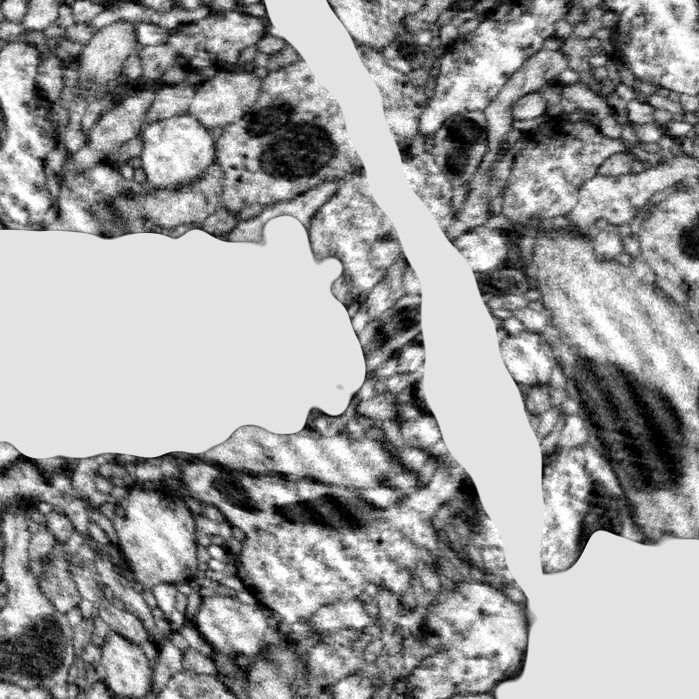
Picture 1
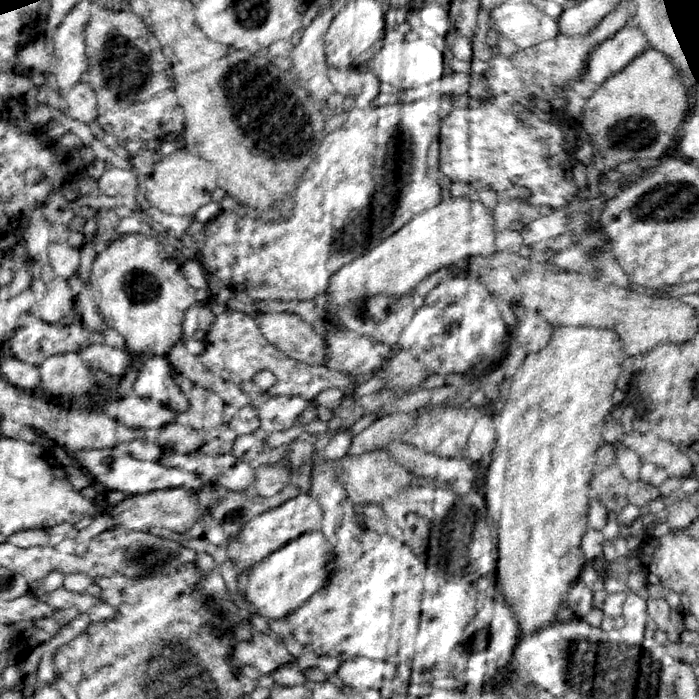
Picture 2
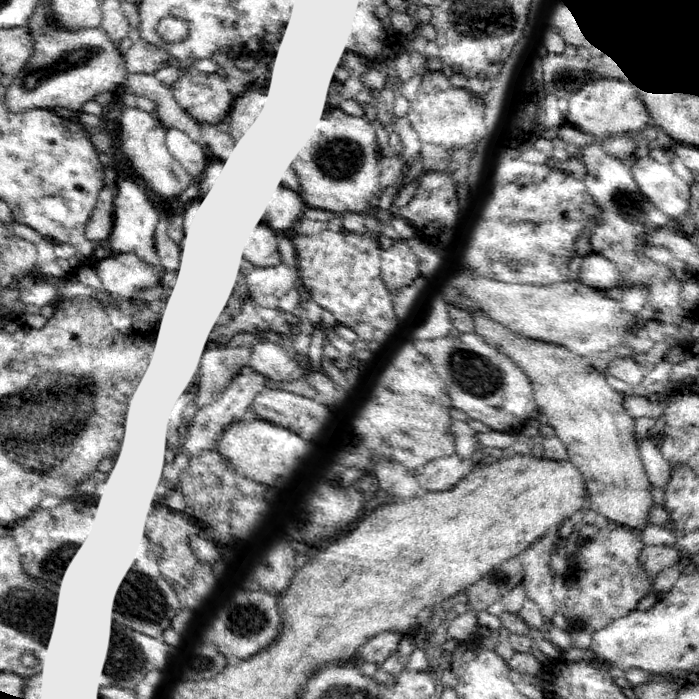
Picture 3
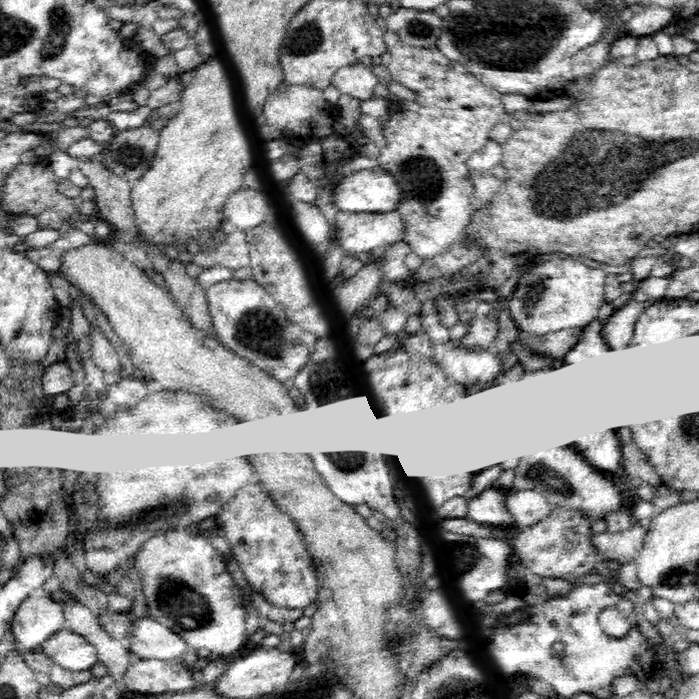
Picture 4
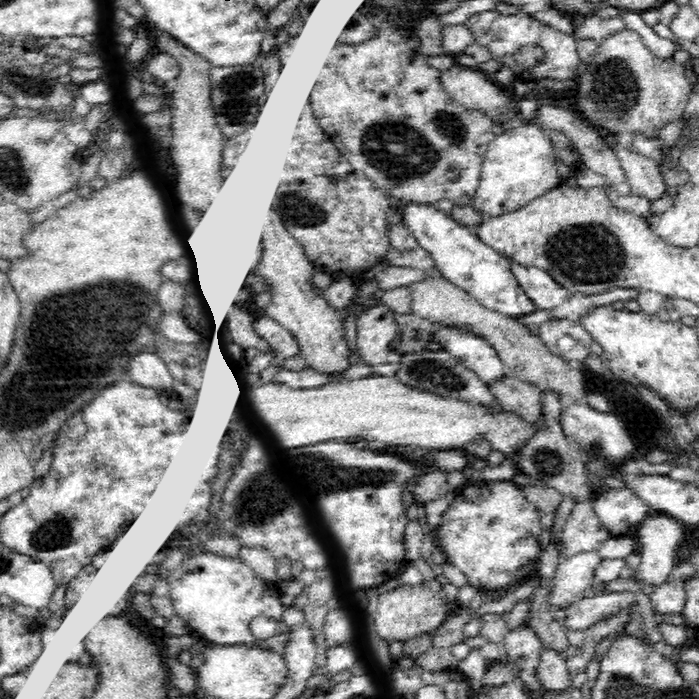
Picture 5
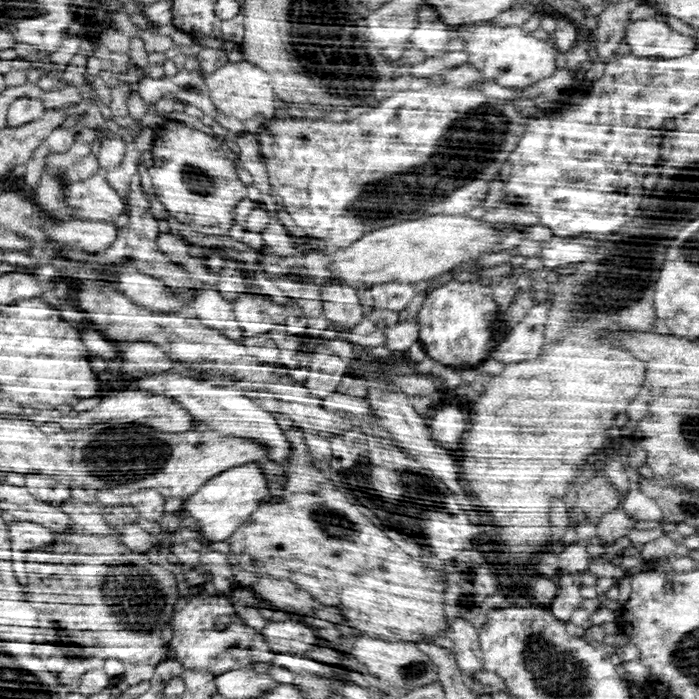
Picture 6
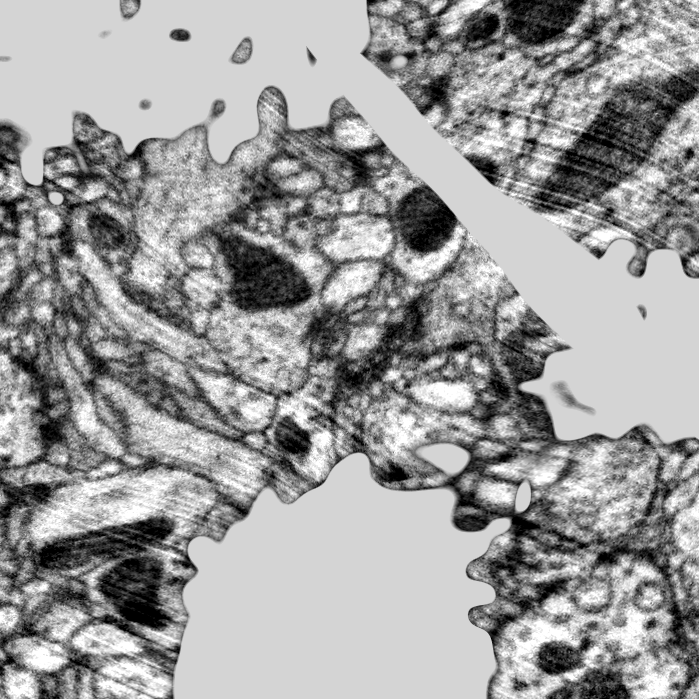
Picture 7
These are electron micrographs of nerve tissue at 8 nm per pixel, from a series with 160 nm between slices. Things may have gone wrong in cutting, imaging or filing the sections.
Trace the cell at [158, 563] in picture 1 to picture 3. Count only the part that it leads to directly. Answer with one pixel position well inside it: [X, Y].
[333, 151]

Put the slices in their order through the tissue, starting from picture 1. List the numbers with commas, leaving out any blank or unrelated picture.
1, 5, 6, 2, 3, 4, 7

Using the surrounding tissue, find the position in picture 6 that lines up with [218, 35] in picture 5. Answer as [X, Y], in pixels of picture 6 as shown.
[510, 623]

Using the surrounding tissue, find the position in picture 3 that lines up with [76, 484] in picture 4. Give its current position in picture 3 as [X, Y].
[689, 352]

